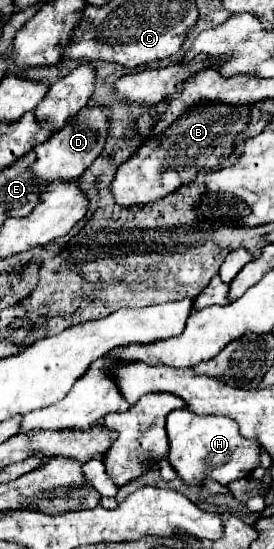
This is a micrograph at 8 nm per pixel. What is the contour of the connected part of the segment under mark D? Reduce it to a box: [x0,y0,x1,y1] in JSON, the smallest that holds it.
[31,106,111,184]

